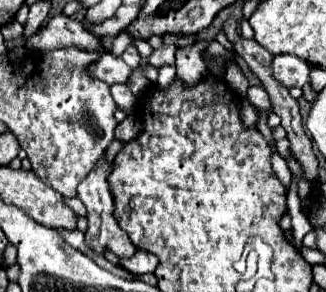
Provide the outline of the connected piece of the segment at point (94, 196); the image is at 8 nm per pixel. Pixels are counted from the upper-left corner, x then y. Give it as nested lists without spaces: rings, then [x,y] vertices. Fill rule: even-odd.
[[[102,156],[96,166],[90,170],[90,174],[78,184],[78,198],[84,202],[88,214],[88,230],[86,230],[86,246],[90,246],[96,254],[106,254],[106,252],[114,252],[118,258],[132,258],[136,252],[136,246],[132,244],[132,240],[128,238],[128,234],[124,234],[124,230],[118,226],[116,218],[114,218],[114,198],[112,192],[108,188],[108,176],[112,172],[114,164],[106,160],[106,156]]]

